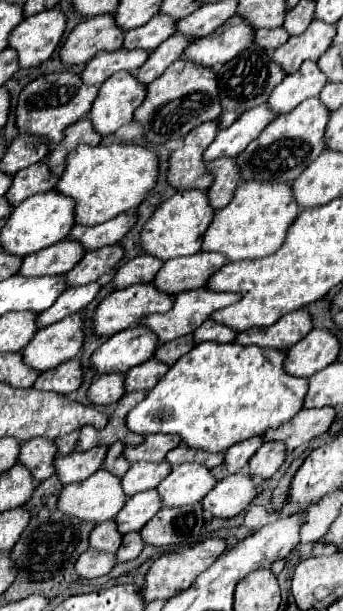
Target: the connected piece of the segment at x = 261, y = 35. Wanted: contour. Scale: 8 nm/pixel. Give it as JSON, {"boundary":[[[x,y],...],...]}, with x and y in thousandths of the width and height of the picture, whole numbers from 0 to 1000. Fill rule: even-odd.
{"boundary":[[[799,46],[799,49],[746,49],[741,52],[741,72],[758,75],[764,82],[805,82],[810,75],[822,75],[845,59],[822,49],[822,46]]]}

